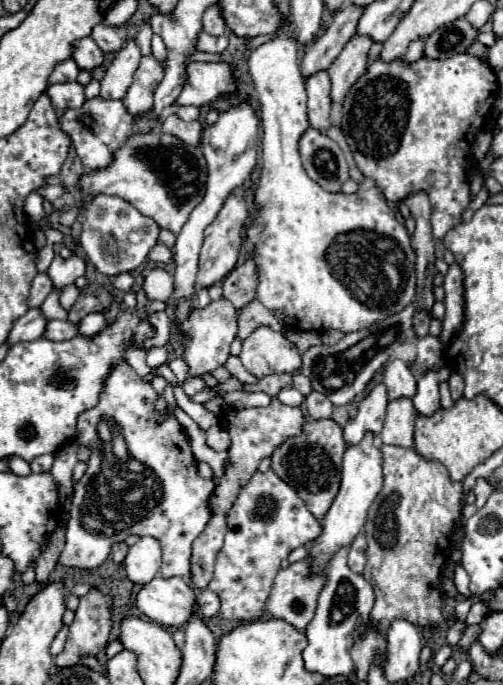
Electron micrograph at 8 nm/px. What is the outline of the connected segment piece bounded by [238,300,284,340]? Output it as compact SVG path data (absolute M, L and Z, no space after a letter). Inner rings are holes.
M254 300L250 306L246 306L244 310L238 312L238 336L244 340L260 326L270 326L276 332L284 330L284 324L268 308L262 308L262 304L258 300Z

